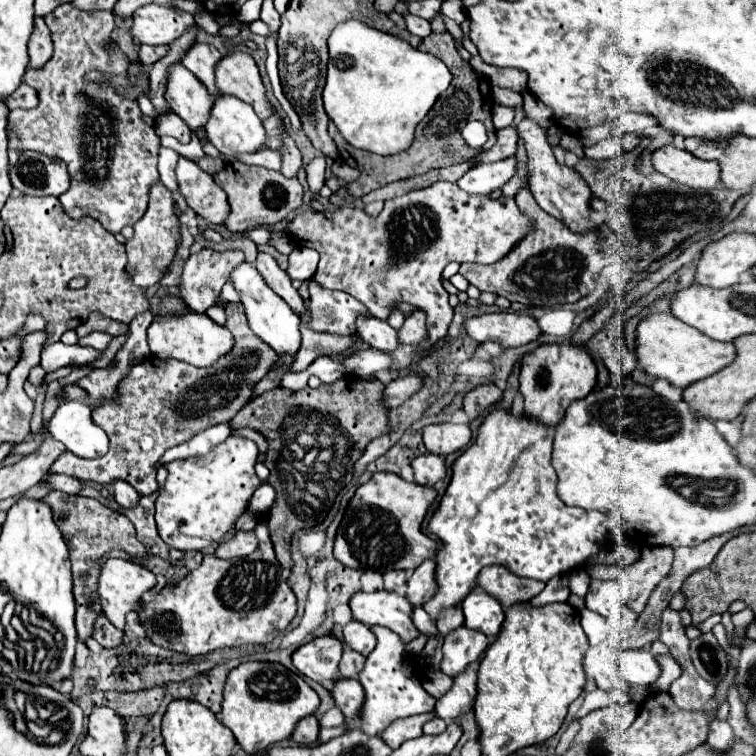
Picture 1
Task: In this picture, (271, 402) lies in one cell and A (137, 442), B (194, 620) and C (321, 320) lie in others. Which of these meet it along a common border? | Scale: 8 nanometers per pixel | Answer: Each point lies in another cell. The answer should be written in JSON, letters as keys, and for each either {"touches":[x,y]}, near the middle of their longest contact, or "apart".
{"A":{"touches":[239,410]},"B":{"touches":[272,543]},"C":"apart"}

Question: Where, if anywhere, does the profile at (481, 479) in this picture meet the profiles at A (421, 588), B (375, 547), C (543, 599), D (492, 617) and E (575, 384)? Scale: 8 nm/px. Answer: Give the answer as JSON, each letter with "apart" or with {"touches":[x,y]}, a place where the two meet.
{"A":{"touches":[435,580]},"B":{"touches":[438,549]},"C":{"touches":[556,576]},"D":{"touches":[467,595]},"E":{"touches":[536,421]}}

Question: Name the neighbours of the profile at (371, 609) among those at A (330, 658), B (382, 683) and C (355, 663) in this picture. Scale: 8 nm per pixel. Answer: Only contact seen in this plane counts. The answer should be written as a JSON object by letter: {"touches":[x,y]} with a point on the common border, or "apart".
{"A":"apart","B":{"touches":[392,631]},"C":"apart"}

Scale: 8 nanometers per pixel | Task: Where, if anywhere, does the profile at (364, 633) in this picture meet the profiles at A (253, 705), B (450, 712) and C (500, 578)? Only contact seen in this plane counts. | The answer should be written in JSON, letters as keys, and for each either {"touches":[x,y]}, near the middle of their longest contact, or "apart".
{"A":"apart","B":"apart","C":"apart"}

